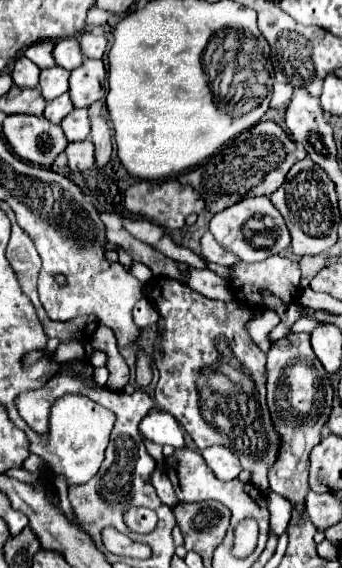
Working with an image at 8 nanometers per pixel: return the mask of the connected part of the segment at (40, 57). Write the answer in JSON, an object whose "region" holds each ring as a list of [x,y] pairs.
{"region":[[[41,40],[41,42],[33,44],[33,46],[29,46],[25,50],[25,56],[43,70],[43,68],[55,66],[55,60],[53,60],[51,52],[53,52],[53,40]]]}

